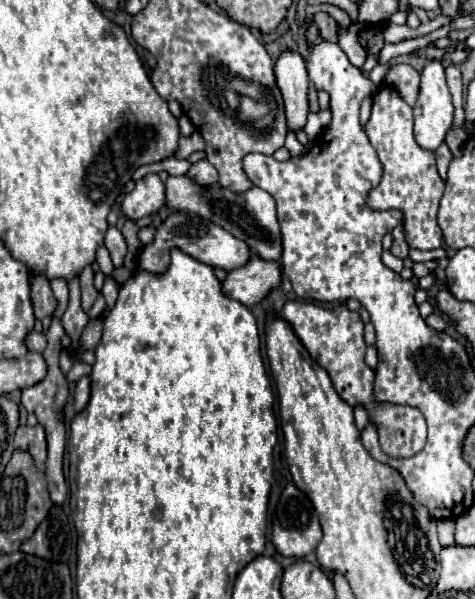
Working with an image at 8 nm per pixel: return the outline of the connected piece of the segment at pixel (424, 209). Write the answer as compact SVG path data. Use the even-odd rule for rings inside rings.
M383 84L373 96L373 112L365 126L369 142L373 144L381 164L383 176L377 188L367 196L367 204L373 210L399 210L403 212L403 230L409 248L435 250L441 246L441 228L437 224L437 210L445 190L443 180L437 174L435 154L417 146L413 138L413 110L401 98L401 94Z

